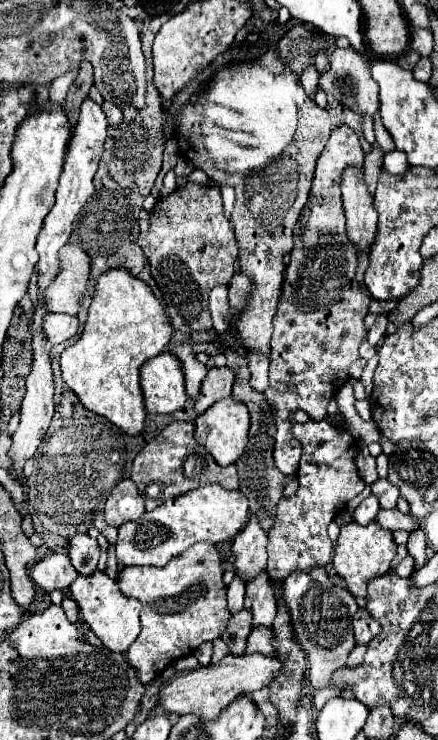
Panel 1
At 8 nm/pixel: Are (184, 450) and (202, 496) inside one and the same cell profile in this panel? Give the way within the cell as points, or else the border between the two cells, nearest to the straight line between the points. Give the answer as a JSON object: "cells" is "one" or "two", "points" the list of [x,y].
{"cells":"two","points":[[146,512],[153,511],[155,507],[164,503],[167,499],[187,494],[189,491],[205,485],[219,484],[223,489],[229,491],[240,490]]}

